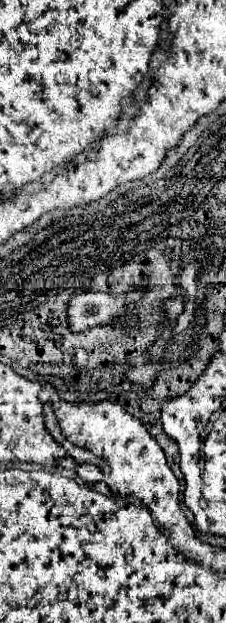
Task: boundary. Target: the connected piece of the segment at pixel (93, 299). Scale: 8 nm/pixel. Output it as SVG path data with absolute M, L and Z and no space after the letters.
M132 291L126 297L112 297L108 293L80 293L72 297L68 307L68 321L74 333L86 331L98 323L110 323L118 317L130 301L140 299L140 291Z

